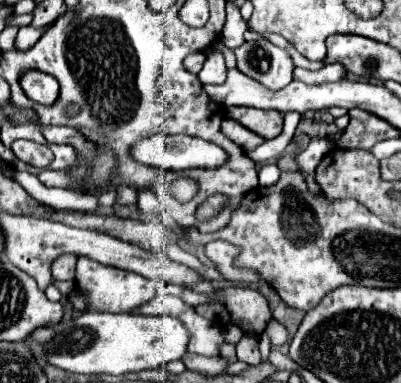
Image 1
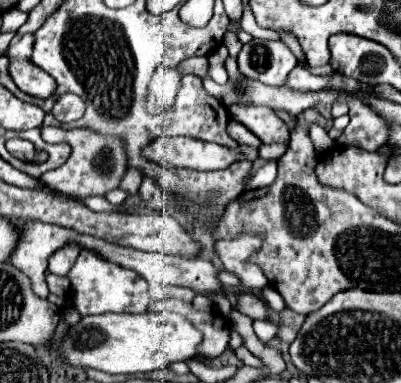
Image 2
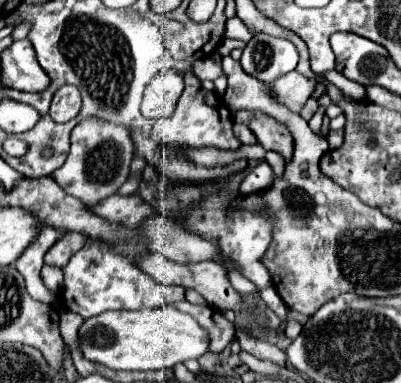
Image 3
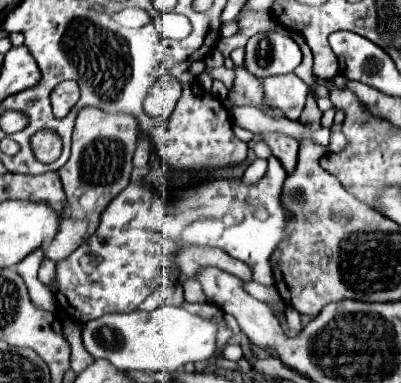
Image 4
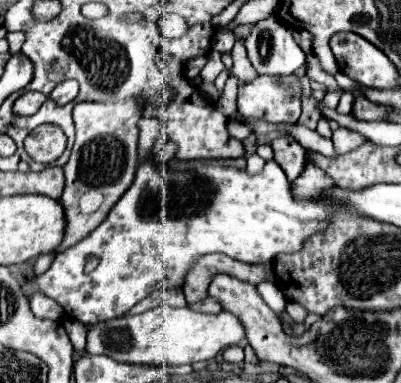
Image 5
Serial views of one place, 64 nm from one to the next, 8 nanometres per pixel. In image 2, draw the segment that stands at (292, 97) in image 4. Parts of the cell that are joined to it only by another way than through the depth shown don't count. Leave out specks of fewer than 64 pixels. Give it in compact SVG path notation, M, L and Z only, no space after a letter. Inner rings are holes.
M296 66L296 68L290 72L286 86L292 88L292 90L320 90L320 88L324 88L324 86L330 82L330 78L332 78L332 74L316 76L316 74L312 74L310 70Z

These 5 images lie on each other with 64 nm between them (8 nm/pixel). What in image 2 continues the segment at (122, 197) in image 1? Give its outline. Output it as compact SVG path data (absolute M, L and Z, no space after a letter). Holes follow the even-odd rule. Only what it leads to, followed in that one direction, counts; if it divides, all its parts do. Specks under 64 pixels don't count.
M130 168L130 170L126 172L126 176L122 178L122 182L120 182L120 188L122 188L124 192L128 192L128 196L134 196L134 194L138 192L138 188L140 188L140 182L142 182L140 172L134 170L134 168Z

